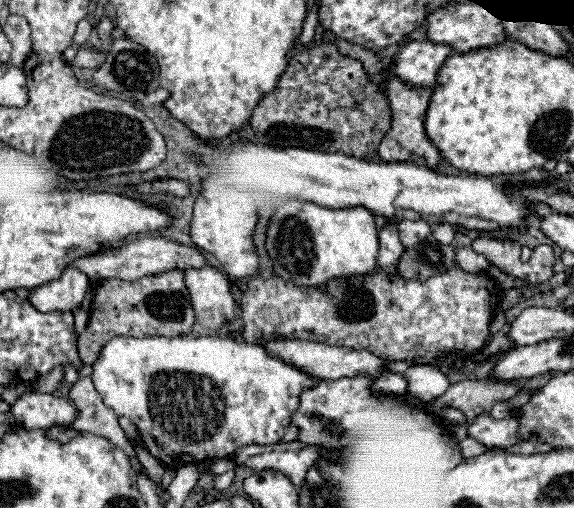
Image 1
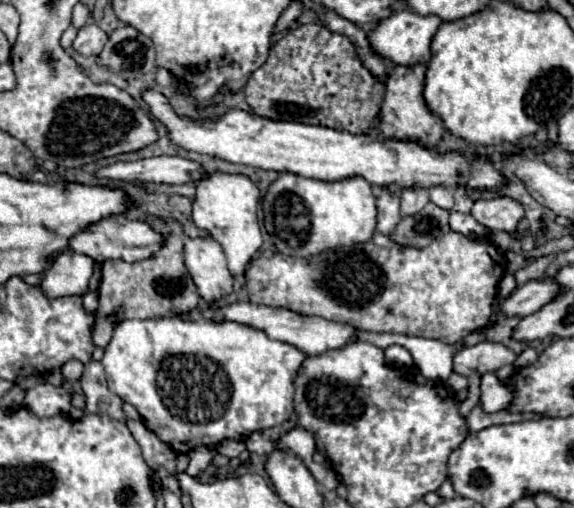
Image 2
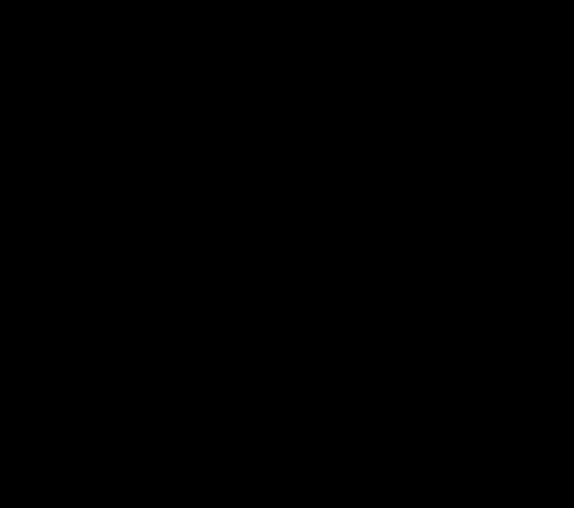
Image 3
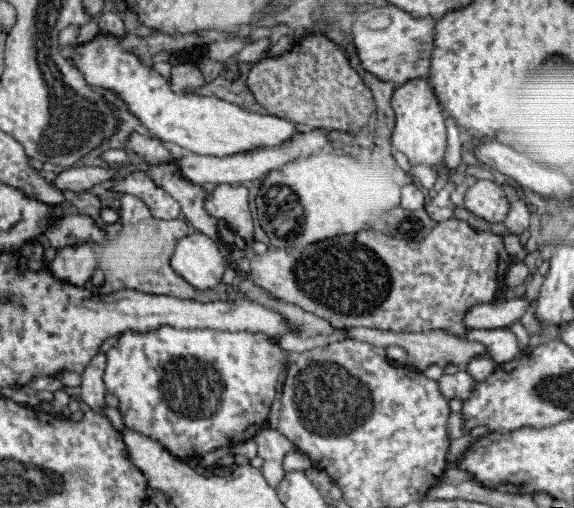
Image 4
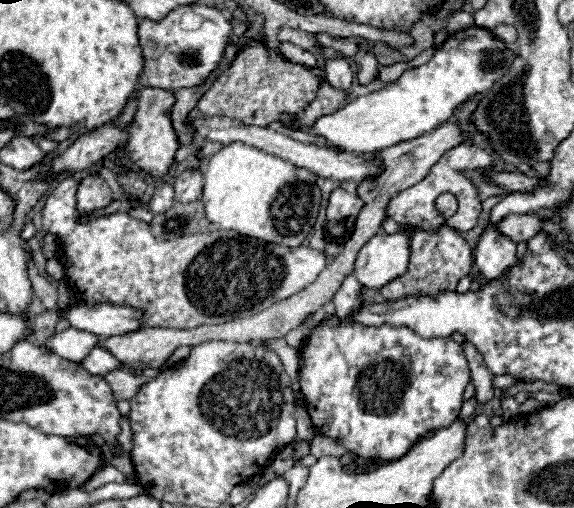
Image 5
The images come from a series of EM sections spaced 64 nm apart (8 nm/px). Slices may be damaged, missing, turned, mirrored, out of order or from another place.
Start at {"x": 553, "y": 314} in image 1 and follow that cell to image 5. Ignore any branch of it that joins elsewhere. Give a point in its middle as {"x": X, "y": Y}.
{"x": 114, "y": 320}

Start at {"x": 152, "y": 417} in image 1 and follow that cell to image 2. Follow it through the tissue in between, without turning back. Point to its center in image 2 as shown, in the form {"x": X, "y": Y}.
{"x": 197, "y": 383}

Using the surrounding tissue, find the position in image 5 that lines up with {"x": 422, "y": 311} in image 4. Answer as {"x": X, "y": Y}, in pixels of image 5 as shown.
{"x": 151, "y": 311}

